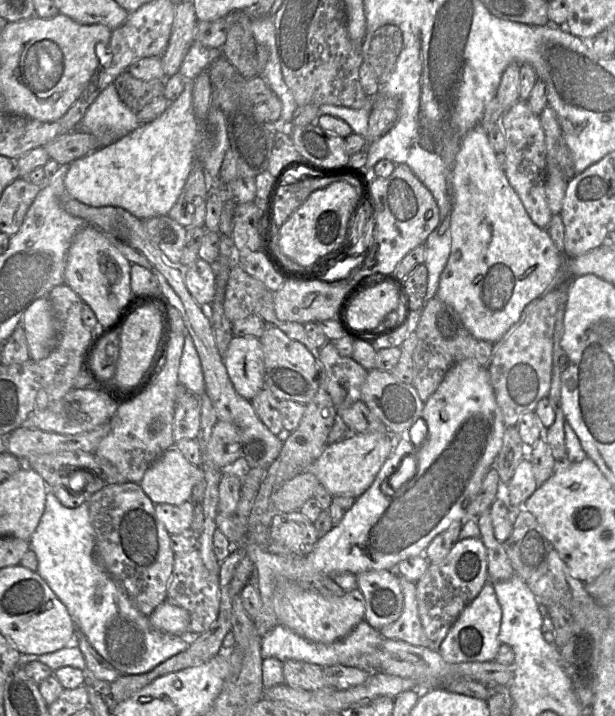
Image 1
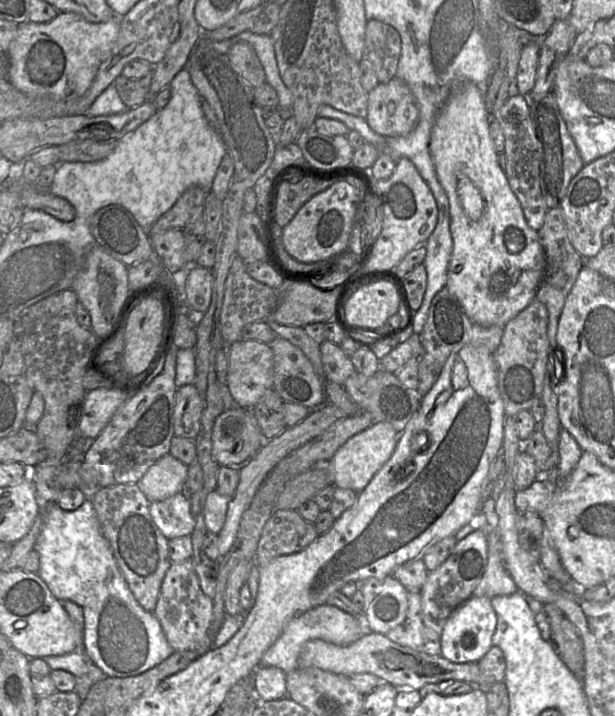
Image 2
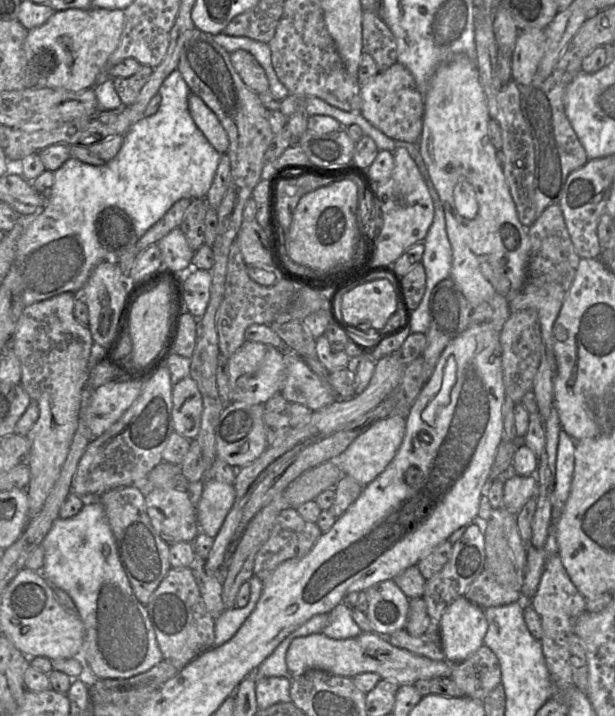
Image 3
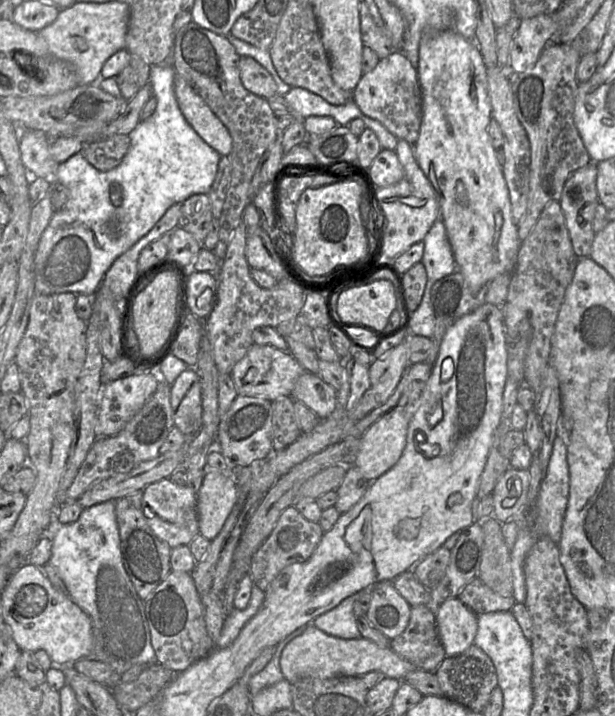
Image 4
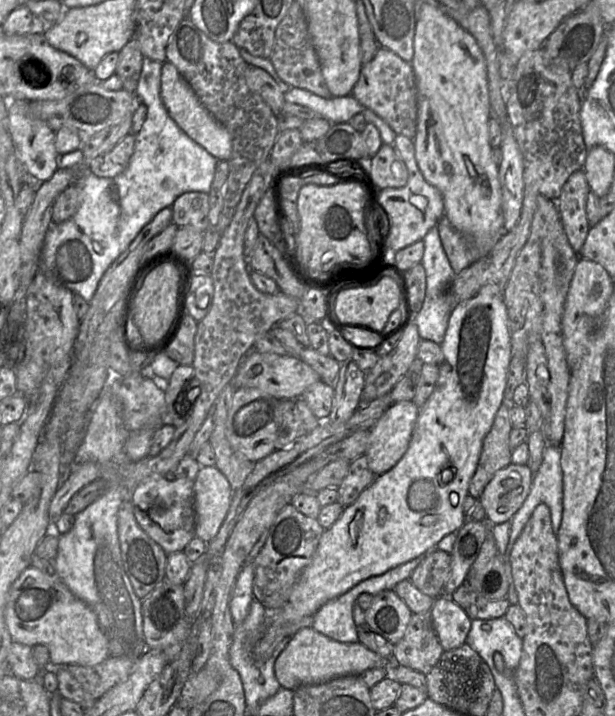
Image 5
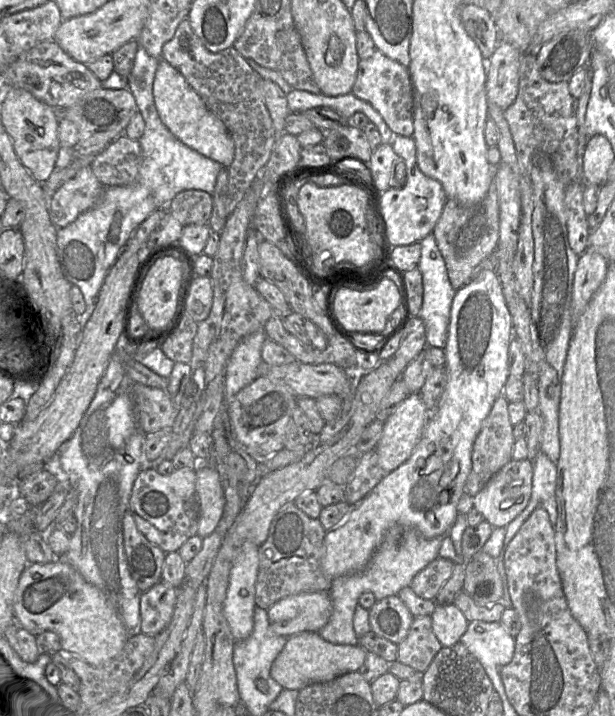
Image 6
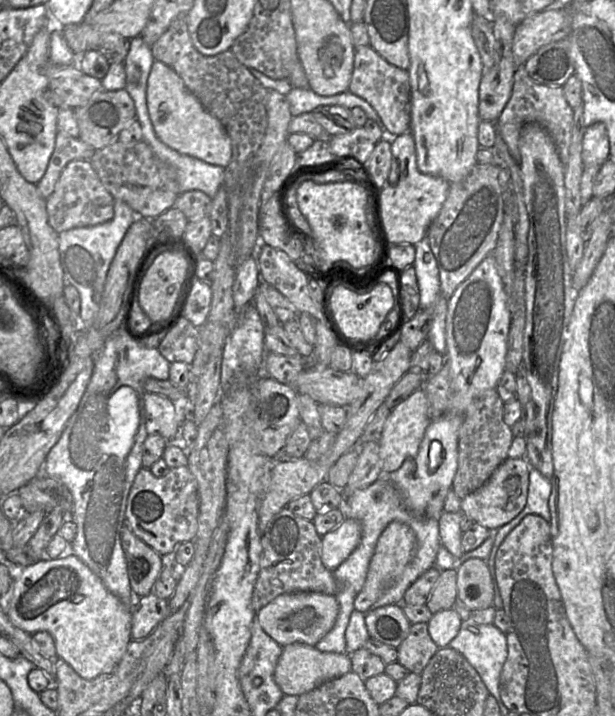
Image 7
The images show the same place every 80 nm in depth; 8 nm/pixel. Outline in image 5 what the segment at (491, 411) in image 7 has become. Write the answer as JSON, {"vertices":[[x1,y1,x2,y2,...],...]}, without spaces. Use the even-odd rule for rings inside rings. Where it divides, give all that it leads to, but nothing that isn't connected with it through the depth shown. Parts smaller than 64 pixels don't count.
{"vertices":[[505,403,499,407,491,430,483,440,479,462,469,484,469,495,476,499,482,495,495,473,512,463,509,438,513,426,509,409,510,405]]}

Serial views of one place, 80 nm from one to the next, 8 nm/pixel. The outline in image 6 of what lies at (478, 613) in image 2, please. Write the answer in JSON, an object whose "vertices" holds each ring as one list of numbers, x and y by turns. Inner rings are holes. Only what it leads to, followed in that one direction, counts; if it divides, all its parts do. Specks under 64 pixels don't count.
{"vertices":[[453,603,436,604,431,620,433,632,443,647,457,644,469,625,464,614]]}

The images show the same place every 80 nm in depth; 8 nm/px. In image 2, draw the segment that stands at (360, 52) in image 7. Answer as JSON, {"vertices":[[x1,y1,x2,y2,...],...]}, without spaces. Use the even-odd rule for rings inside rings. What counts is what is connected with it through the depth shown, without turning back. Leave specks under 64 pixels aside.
{"vertices":[[392,78,368,92,366,122,383,137,408,135,416,126,419,109,409,86]]}

